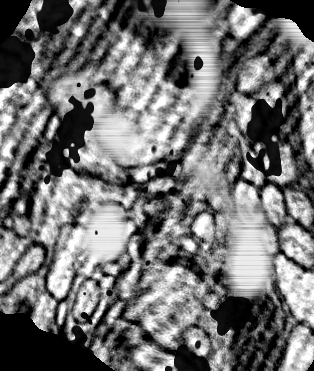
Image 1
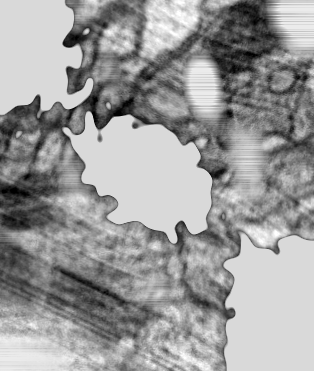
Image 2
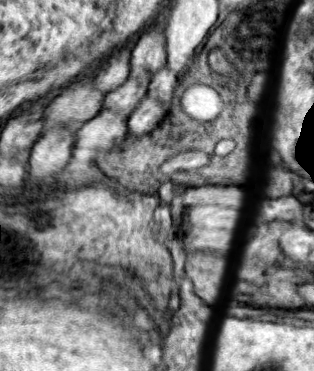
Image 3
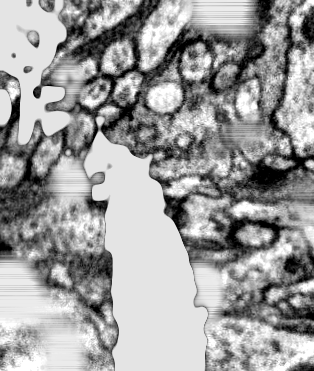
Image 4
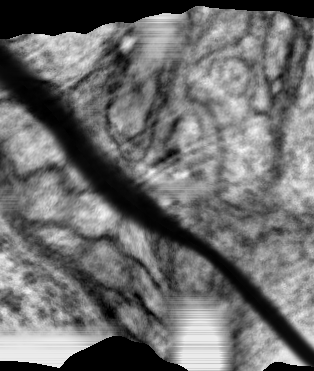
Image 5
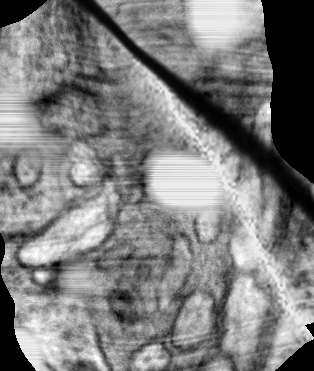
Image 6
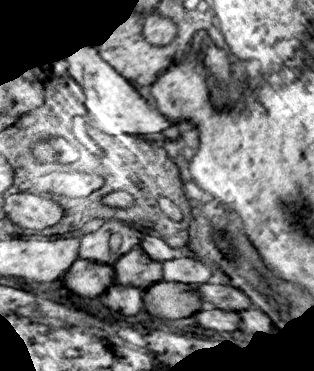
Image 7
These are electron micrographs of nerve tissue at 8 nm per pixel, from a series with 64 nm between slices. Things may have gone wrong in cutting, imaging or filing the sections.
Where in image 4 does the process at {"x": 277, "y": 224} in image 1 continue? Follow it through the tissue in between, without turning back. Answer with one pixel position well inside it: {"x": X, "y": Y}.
{"x": 91, "y": 96}

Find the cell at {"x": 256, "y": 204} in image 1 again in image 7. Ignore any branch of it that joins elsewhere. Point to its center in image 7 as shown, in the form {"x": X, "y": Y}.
{"x": 156, "y": 247}

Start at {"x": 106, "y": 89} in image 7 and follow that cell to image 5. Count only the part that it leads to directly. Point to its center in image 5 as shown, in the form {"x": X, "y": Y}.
{"x": 132, "y": 102}

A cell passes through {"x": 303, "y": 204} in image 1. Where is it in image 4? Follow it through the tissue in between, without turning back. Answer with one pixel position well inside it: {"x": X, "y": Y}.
{"x": 86, "y": 70}

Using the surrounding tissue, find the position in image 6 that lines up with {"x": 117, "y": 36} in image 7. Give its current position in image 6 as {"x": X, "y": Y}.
{"x": 20, "y": 215}

